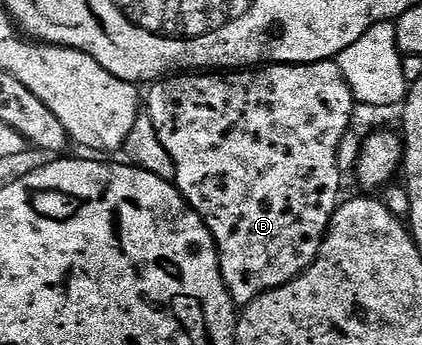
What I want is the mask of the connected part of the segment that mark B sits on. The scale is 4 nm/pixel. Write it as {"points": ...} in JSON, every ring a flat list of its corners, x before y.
{"points":[[338,61,264,64,258,68,243,68,238,72,179,72,174,76,158,79,148,90,151,91,145,94,145,113,151,118,161,144,176,165,175,185,178,186,183,199,201,216,201,220,213,236,219,253,221,276,236,307,247,306,262,294,281,288,299,274,305,273,314,264,319,249,322,248,322,242,327,236,327,229,330,228,335,210,341,204,341,197,339,198,341,175,337,148,342,138,347,135,347,131,352,129,351,117,354,116,355,110,357,111,355,97,351,94,349,84,345,84,345,76,341,76]]}

